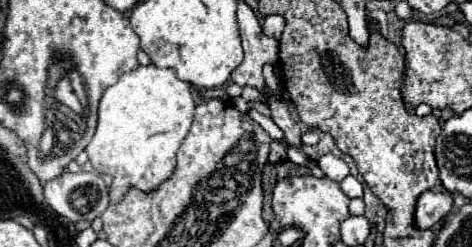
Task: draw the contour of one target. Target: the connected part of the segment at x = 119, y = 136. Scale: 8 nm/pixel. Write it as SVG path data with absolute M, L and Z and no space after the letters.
M139 66L105 90L99 102L97 130L85 150L99 174L113 176L111 202L119 202L131 186L149 192L171 176L175 154L191 128L193 112L195 102L189 84L179 80L173 68Z

